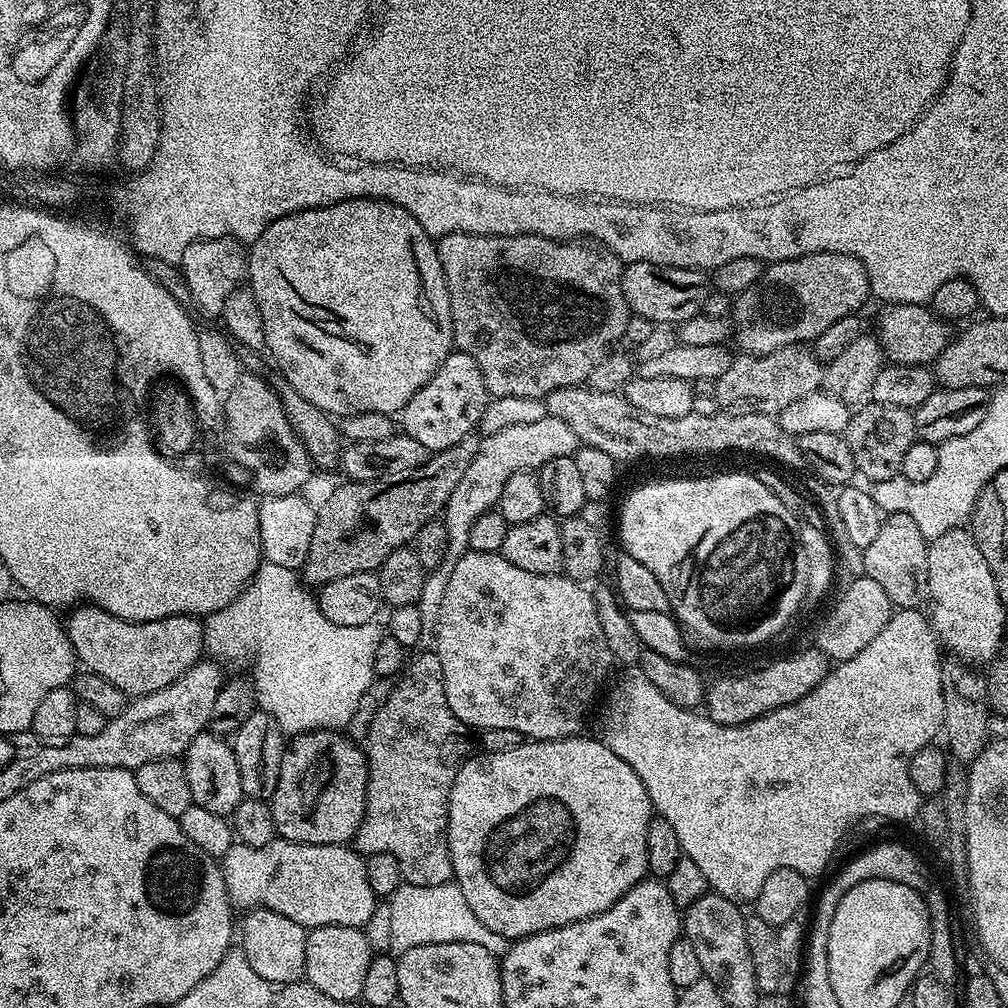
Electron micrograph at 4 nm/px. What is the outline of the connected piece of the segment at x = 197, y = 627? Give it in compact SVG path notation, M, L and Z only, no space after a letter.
M95 606L73 607L67 616L68 637L77 661L87 671L106 678L106 682L114 682L129 698L170 686L204 652L204 626L194 616L167 616L135 624Z

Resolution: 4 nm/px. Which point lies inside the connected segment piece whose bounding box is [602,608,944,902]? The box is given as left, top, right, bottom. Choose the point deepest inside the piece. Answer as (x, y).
(780, 791)

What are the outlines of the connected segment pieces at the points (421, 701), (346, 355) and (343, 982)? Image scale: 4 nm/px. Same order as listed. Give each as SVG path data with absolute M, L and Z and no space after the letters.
M428 650L413 660L411 657L402 675L391 685L384 703L377 707L368 728L368 789L364 817L354 837L357 852L365 857L379 852L394 854L404 880L414 886L438 886L453 879L448 849L448 803L456 772L473 751L467 734L465 725L460 723L446 702L442 662L438 654L435 650Z
M391 200L367 201L368 224L364 224L364 216L360 212L347 212L347 207L335 209L336 220L304 220L308 218L285 218L274 223L265 230L258 239L251 241L247 253L248 267L246 280L257 299L258 310L262 314L265 326L265 345L267 351L272 351L276 364L280 367L283 379L306 402L318 406L318 410L328 413L333 418L345 418L367 412L385 412L389 414L403 413L406 402L434 378L438 366L446 362L446 358L454 350L452 343L452 315L450 314L450 294L446 286L446 278L442 270L442 262L438 262L438 254L433 237L418 226L418 218L402 206Z
M337 924L318 926L311 929L306 938L304 980L312 984L314 990L322 990L322 994L327 994L330 998L359 1001L366 970L370 970L373 955L363 928Z

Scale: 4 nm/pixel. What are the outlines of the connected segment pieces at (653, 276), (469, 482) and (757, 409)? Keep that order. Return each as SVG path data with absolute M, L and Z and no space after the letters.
M634 262L622 274L622 294L626 294L629 313L650 318L653 326L679 326L683 320L701 315L709 291L709 277L698 268Z
M543 416L538 422L529 422L522 426L509 426L506 430L498 430L498 434L484 436L480 441L478 454L474 454L474 462L454 486L454 494L450 494L448 504L444 507L442 519L446 526L446 538L448 549L444 555L444 561L431 569L424 577L422 594L418 601L418 607L422 614L422 630L425 634L436 631L438 622L438 610L442 606L442 598L446 595L446 582L450 582L450 574L454 566L469 552L470 529L474 522L482 518L482 514L493 511L496 508L498 498L502 494L502 486L506 486L506 478L518 474L518 470L538 470L550 458L562 458L572 456L578 447L578 441L574 430L553 416Z
M793 346L774 350L765 356L737 355L722 378L716 381L716 407L721 412L734 414L766 414L775 417L790 402L806 398L806 394L821 391L824 370L815 351L808 346Z

